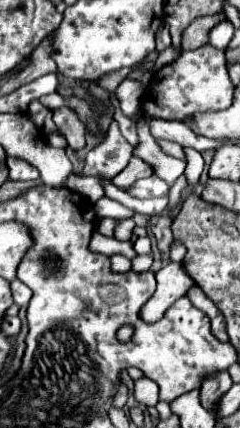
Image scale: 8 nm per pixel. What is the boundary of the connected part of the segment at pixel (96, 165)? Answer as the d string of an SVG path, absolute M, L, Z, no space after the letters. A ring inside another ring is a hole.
M112 119L108 135L86 155L86 165L80 175L100 175L106 179L116 177L132 157L132 147L118 129L118 123Z

